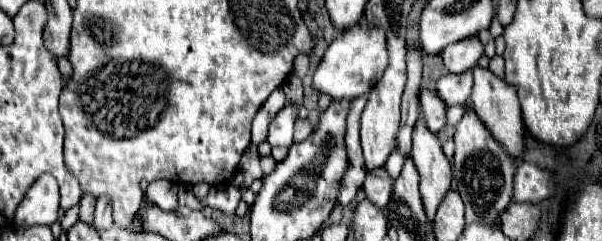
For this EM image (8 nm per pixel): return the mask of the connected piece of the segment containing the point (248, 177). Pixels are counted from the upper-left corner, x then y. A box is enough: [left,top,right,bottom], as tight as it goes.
[240,145,262,187]

